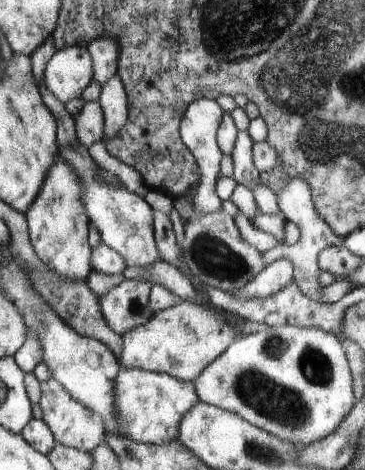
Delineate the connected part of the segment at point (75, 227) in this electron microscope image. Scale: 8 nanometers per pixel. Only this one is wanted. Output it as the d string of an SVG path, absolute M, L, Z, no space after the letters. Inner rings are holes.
M58 156L50 165L42 189L25 215L30 245L38 259L56 275L72 281L86 281L92 271L92 249L88 241L90 223L82 205L82 195L84 187L78 181L76 171Z

